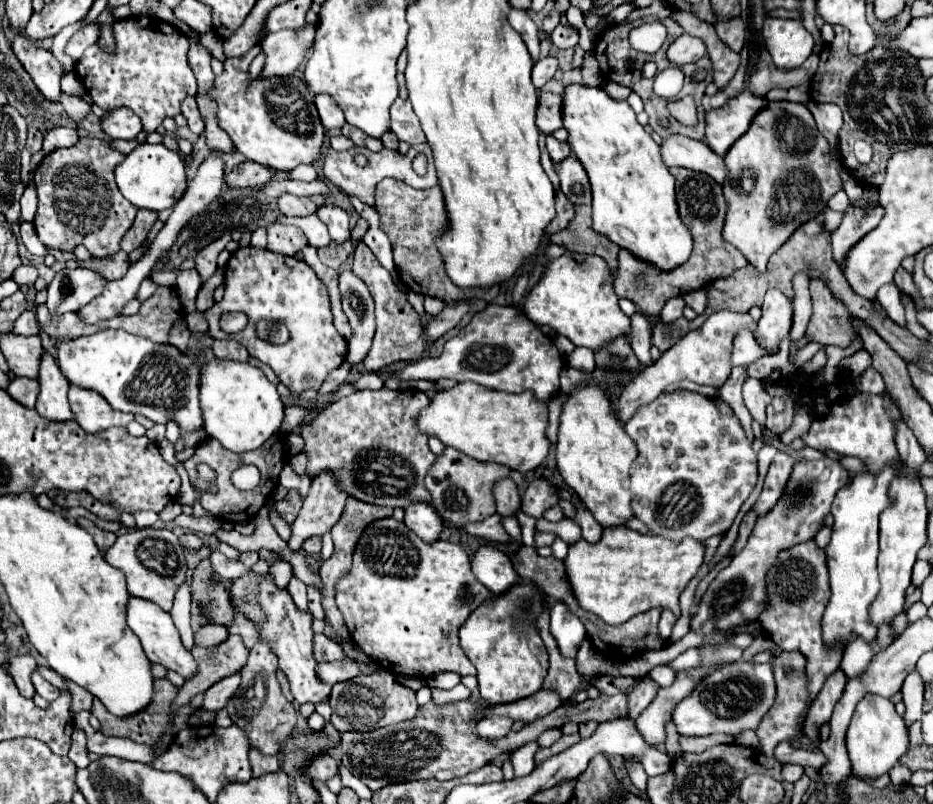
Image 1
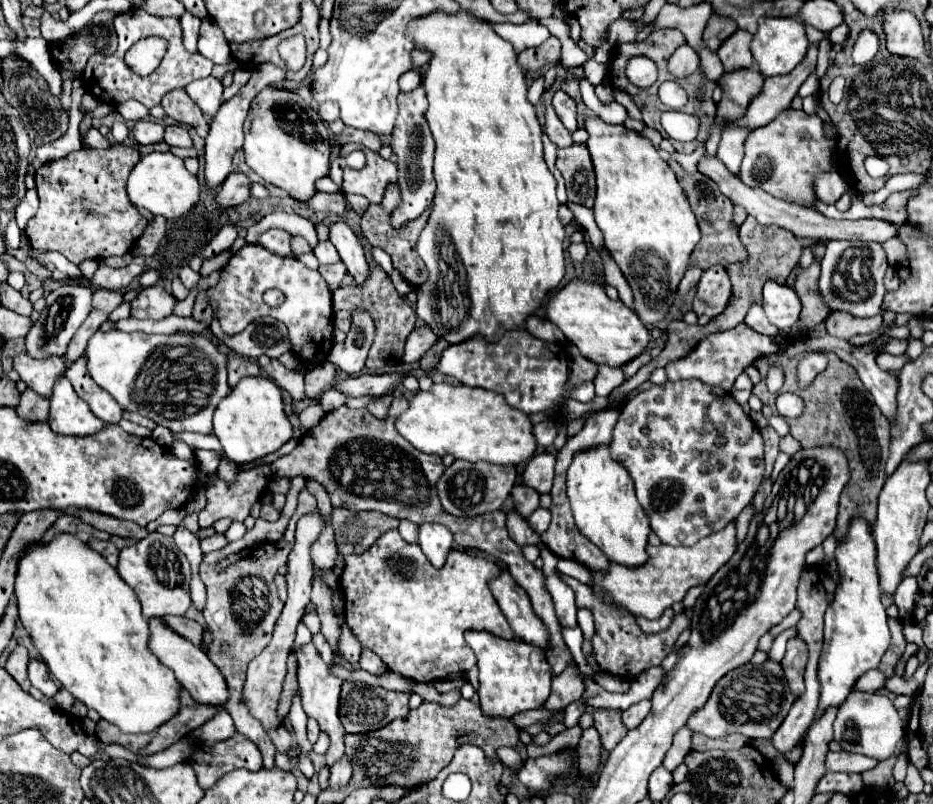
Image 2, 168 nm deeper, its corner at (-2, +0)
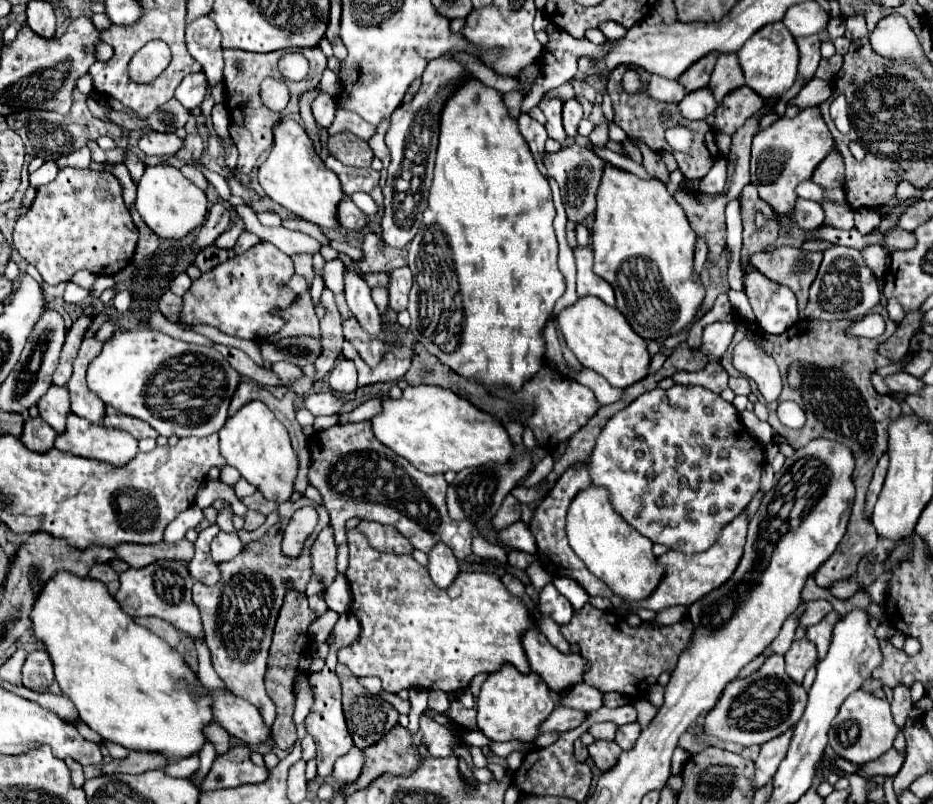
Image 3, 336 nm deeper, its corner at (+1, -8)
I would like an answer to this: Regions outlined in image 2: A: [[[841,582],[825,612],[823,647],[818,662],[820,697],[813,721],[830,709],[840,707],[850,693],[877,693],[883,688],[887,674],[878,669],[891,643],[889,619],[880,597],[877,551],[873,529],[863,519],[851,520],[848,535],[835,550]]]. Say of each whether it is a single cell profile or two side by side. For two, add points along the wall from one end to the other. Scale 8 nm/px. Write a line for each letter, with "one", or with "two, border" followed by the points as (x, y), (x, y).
A: two, border (877, 669), (873, 668), (866, 671), (855, 682), (850, 690), (851, 692)

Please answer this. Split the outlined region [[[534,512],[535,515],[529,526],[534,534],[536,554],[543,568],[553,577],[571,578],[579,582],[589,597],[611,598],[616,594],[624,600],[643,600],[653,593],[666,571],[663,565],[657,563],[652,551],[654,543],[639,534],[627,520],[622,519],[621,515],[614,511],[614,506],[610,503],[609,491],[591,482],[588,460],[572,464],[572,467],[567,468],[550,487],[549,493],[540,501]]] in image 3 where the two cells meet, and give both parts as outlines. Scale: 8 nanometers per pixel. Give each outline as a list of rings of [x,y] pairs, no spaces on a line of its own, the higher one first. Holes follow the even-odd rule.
[[[584,460],[582,463],[572,464],[572,467],[567,468],[564,474],[559,476],[556,483],[553,483],[547,496],[540,501],[538,508],[534,509],[535,515],[533,515],[529,526],[536,541],[536,554],[539,556],[543,568],[551,576],[571,578],[579,582],[583,586],[583,589],[587,591],[589,597],[599,596],[611,598],[614,592],[609,589],[609,585],[604,584],[602,580],[598,579],[597,576],[589,571],[583,560],[573,552],[567,539],[566,516],[569,505],[571,505],[571,500],[575,498],[581,489],[588,488],[591,483],[588,460]]]
[[[591,483],[588,488],[581,489],[571,500],[566,516],[566,533],[571,549],[583,560],[589,571],[604,584],[609,585],[609,589],[616,596],[624,600],[638,601],[649,597],[666,571],[663,565],[657,563],[657,558],[652,551],[654,543],[639,534],[627,520],[622,519],[621,515],[614,511],[614,506],[610,503],[610,492],[604,487]]]

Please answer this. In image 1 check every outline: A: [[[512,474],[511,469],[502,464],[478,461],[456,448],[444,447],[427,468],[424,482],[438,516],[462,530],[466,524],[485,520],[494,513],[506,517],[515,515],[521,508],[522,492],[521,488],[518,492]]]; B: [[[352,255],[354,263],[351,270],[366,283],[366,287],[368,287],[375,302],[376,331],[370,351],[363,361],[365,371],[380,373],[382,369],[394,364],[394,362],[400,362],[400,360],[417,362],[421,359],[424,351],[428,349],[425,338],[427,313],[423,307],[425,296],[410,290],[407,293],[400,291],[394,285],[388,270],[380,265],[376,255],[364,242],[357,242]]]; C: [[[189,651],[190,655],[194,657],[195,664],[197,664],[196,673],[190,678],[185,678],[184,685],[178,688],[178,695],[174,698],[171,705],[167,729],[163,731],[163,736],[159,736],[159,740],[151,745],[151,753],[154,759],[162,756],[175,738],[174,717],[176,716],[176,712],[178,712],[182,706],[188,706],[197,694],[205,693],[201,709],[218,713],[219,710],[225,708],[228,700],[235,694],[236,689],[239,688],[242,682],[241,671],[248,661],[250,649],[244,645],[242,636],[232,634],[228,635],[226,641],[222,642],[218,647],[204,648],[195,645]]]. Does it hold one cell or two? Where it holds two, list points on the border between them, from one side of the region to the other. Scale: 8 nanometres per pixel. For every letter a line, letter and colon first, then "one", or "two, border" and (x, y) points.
A: two, border (511, 476), (500, 478), (492, 486), (491, 492), (497, 512)
B: two, border (406, 293), (407, 301), (424, 318)
C: two, border (240, 672), (236, 671), (226, 675), (214, 683), (205, 693)

